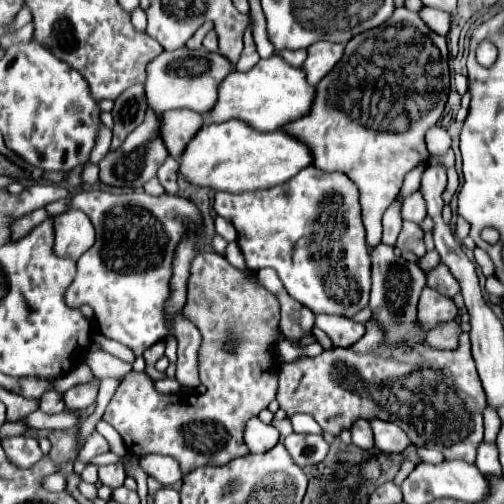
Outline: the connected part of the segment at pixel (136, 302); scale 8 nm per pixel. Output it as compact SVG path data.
M81 191L73 195L71 199L73 209L81 209L89 215L93 227L95 227L95 245L77 261L77 277L69 285L65 293L67 305L79 309L84 303L91 305L97 317L99 331L115 339L129 349L133 349L135 355L141 355L153 341L165 339L167 335L173 335L177 339L177 362L175 378L181 385L197 389L201 385L199 379L199 349L201 349L201 333L195 327L193 321L189 321L183 311L177 311L175 315L167 317L165 303L171 297L171 273L173 273L173 257L179 247L179 243L189 235L199 235L199 229L203 225L201 211L197 205L185 197L179 195L147 195L145 191L135 191L127 195L113 195L103 191Z

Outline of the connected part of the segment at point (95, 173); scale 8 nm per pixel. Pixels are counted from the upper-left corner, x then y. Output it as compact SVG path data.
M87 161L87 163L83 165L83 171L81 171L81 181L83 181L85 185L97 183L97 181L99 181L99 167L93 165L91 161Z

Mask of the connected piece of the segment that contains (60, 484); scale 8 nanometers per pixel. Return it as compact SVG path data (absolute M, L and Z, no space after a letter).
M59 473L43 477L41 485L43 485L43 489L49 489L49 491L63 491L65 489L65 477Z

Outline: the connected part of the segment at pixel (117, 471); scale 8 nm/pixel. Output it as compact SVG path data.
M115 463L115 465L105 465L105 467L99 467L99 481L111 489L117 489L123 485L127 473L125 473L125 467L121 463Z

